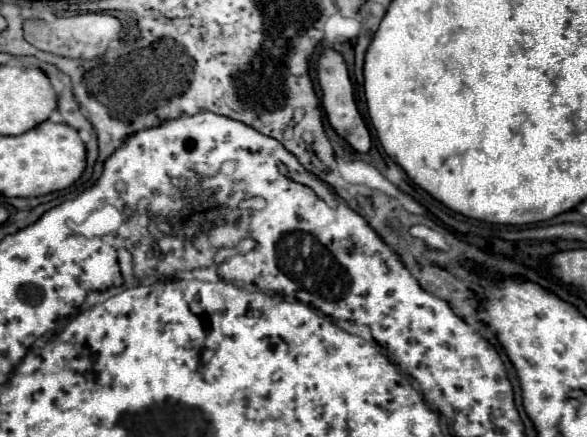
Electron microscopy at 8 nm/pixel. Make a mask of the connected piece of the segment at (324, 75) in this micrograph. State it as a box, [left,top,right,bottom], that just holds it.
[319,49,371,153]

